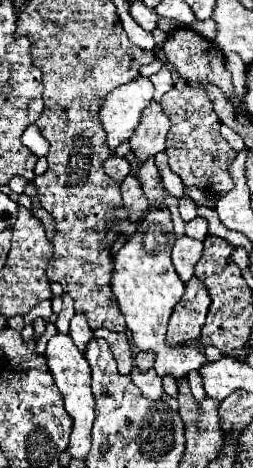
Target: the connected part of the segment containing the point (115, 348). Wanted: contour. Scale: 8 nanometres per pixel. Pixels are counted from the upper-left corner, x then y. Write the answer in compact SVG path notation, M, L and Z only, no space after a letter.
M96 329L94 335L104 337L108 341L110 351L116 357L119 373L123 375L130 374L132 371L132 351L130 343L126 339L126 333L112 333L112 331L106 331L106 329Z

